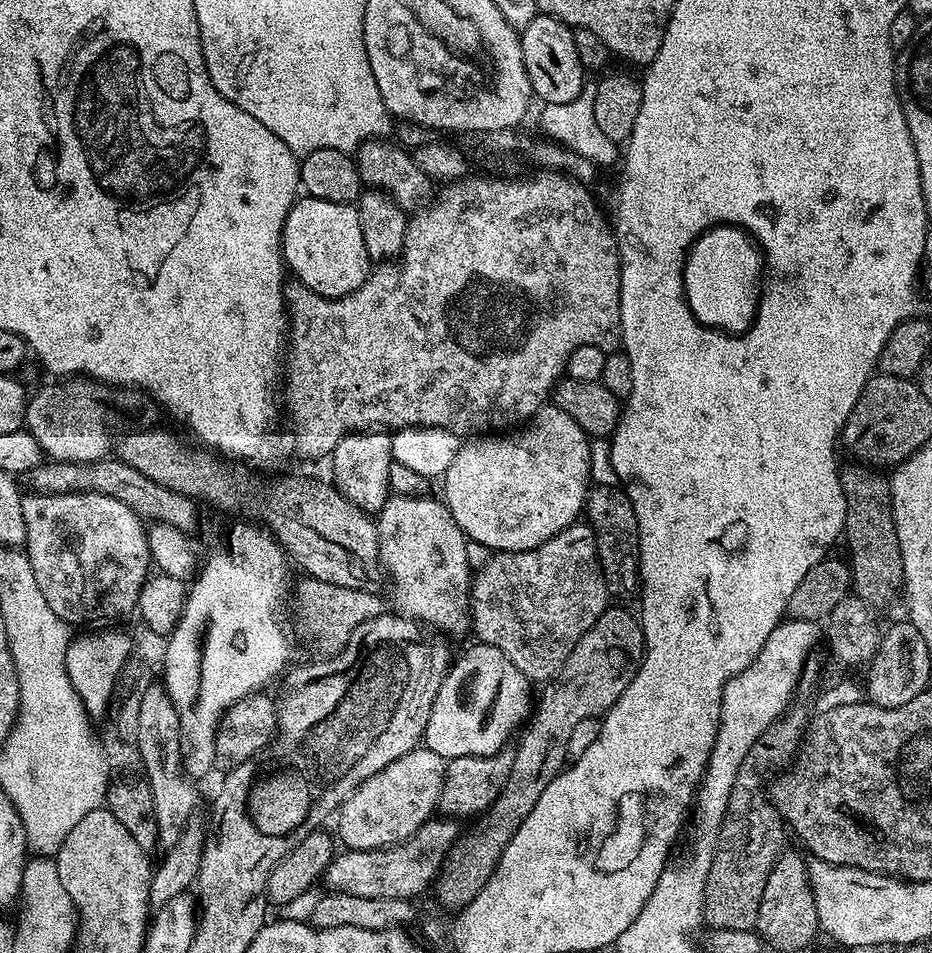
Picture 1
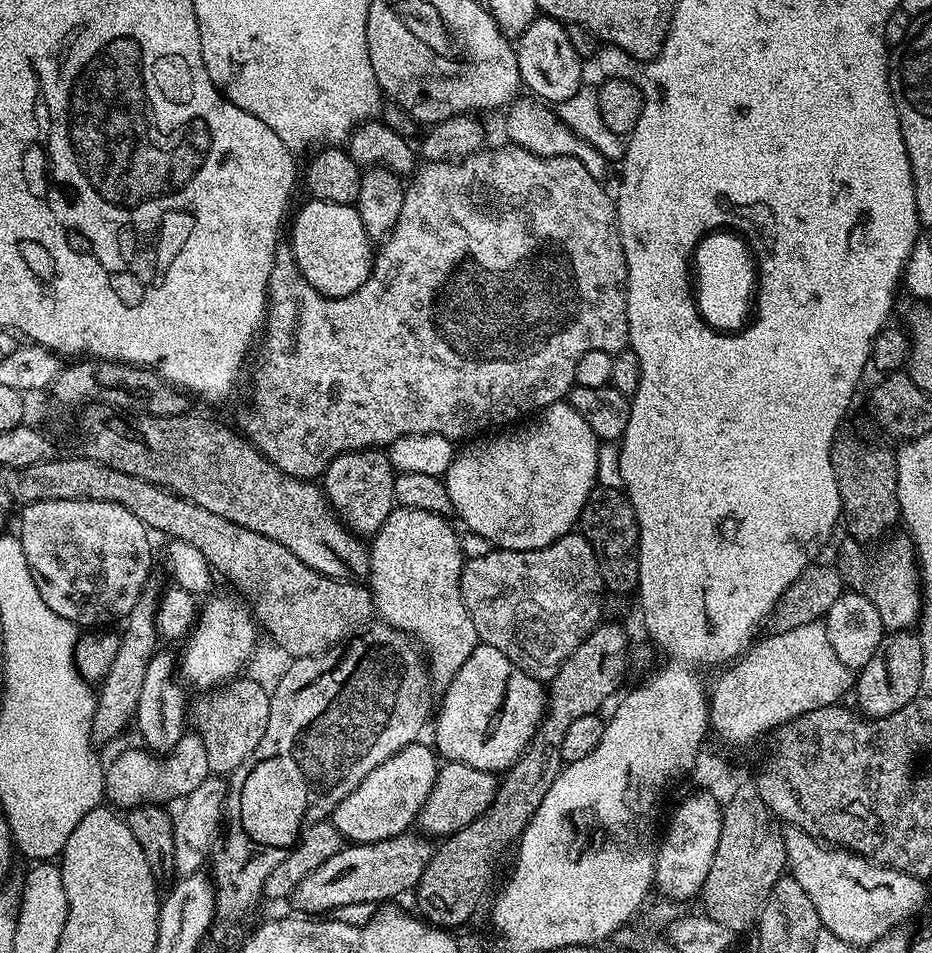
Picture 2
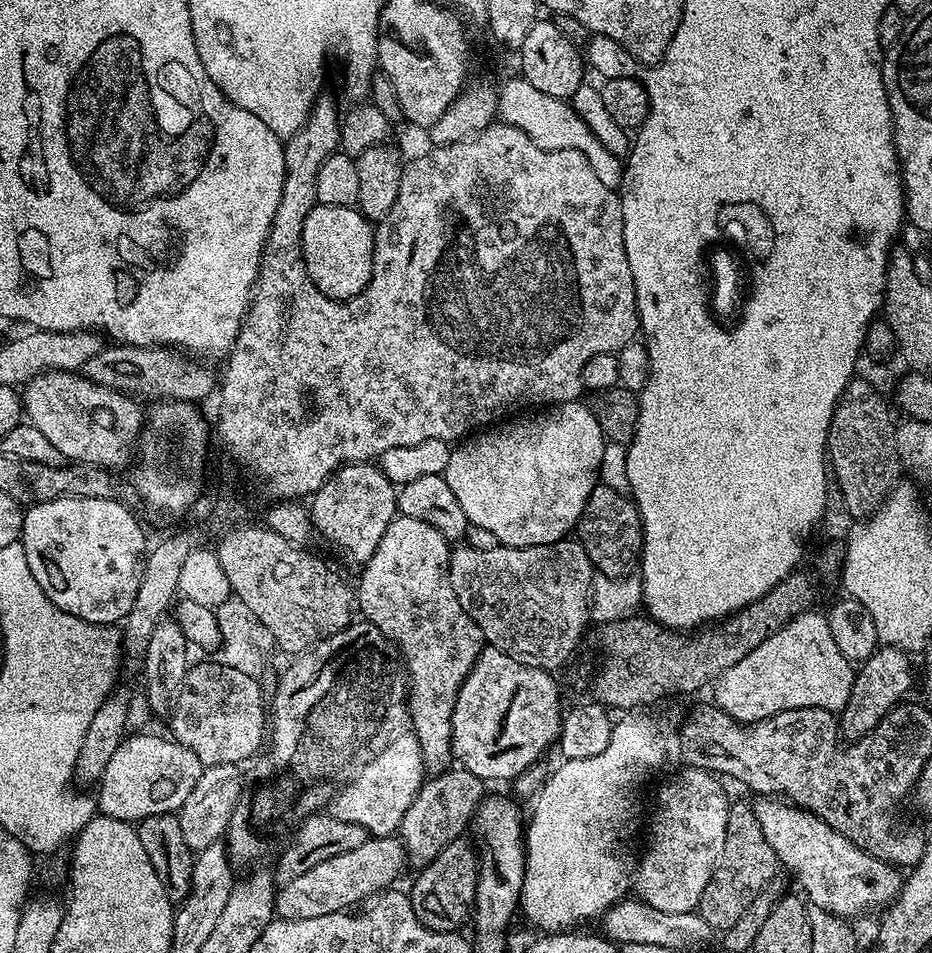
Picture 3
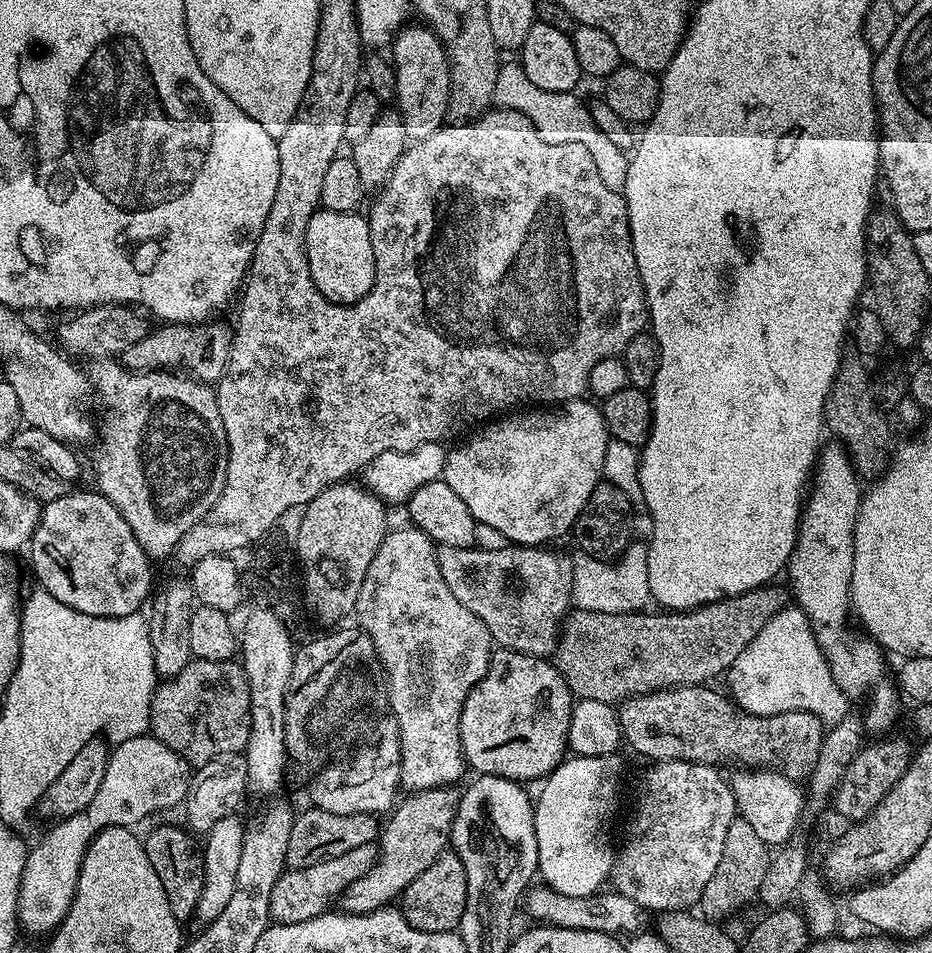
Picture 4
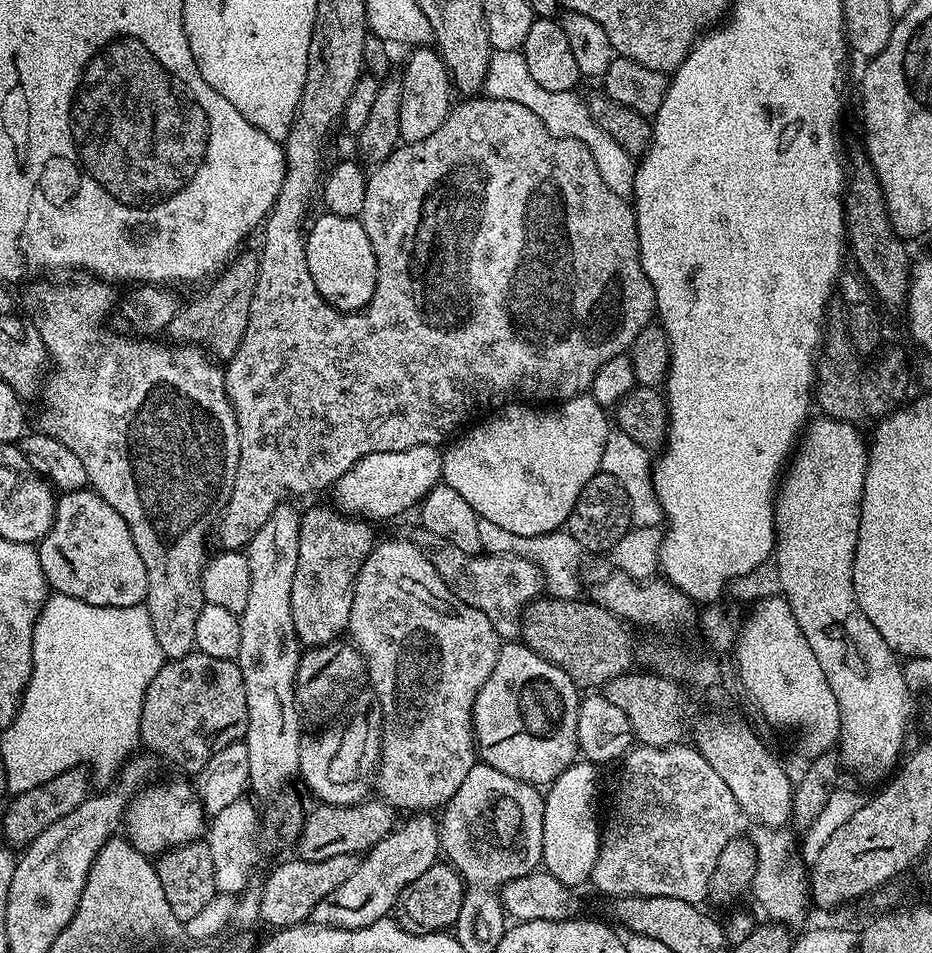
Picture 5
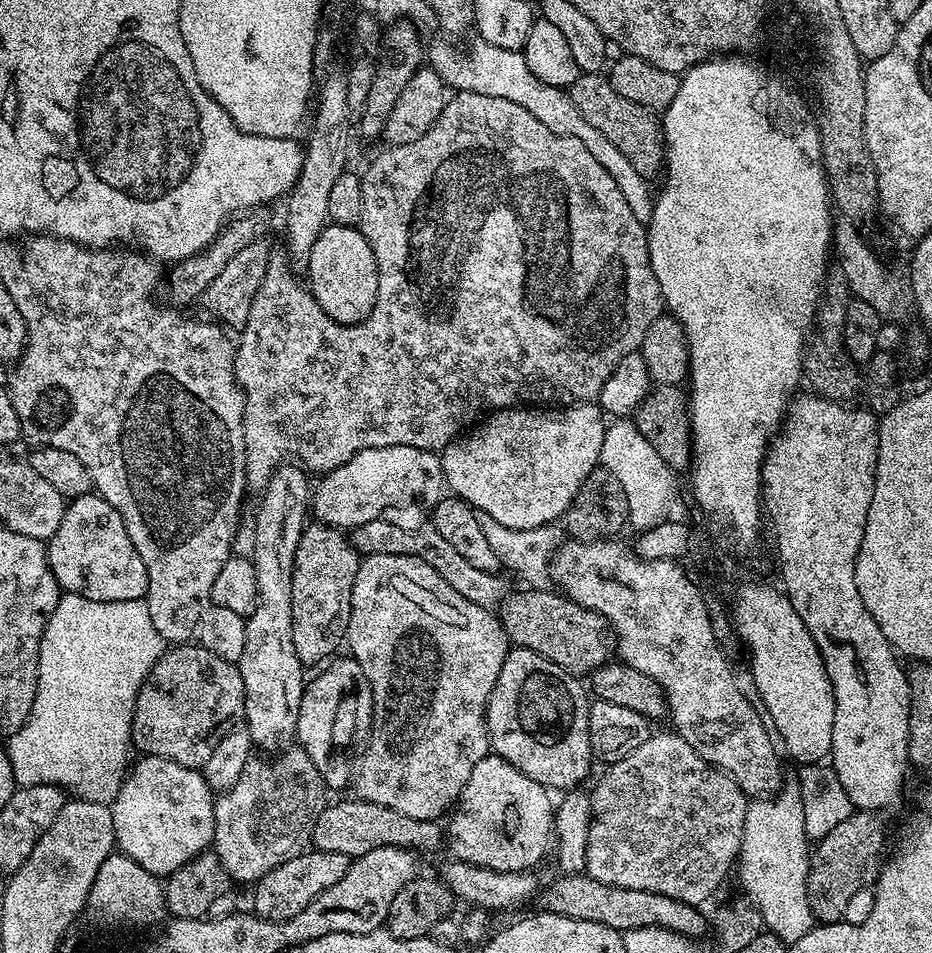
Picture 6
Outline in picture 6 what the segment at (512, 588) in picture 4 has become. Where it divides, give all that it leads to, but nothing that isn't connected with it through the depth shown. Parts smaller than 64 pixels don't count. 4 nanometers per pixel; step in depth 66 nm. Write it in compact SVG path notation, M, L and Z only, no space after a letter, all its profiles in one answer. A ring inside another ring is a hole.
M381 518L351 529L350 539L352 545L356 547L356 551L364 556L373 556L374 554L420 556L422 562L426 562L431 568L438 570L438 574L442 574L442 578L446 578L446 582L450 582L450 586L454 586L454 590L458 590L458 594L462 594L462 598L483 608L495 609L506 595L503 575L477 570L475 566L470 566L470 562L466 562L466 558L462 558L462 554L458 554L458 550L454 550L454 546L450 546L450 542L446 542L446 538L442 538L442 534L438 534L438 530L431 526L403 528L400 524L391 524L388 518Z

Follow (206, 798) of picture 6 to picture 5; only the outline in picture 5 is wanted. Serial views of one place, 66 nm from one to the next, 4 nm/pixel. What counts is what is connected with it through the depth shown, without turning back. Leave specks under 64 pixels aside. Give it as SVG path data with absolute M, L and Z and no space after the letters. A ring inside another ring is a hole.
M172 780L161 788L156 787L147 789L148 796L137 795L126 809L126 839L149 858L159 857L167 849L201 839L206 832L206 813L189 781L187 784L184 780Z

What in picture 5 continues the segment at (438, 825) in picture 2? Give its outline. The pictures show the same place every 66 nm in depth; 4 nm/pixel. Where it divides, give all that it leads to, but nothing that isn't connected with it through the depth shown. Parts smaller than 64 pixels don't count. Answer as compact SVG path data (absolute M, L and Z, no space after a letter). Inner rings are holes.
M412 814L404 825L393 827L369 852L359 857L354 874L338 886L318 906L314 906L311 923L327 928L365 928L385 919L395 909L396 899L421 874L426 874L442 856L438 820L432 814Z

